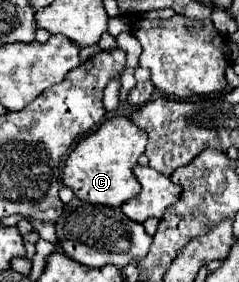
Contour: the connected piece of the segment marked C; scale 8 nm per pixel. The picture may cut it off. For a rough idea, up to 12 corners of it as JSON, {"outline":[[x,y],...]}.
{"outline":[[114,116],[80,140],[62,170],[80,200],[122,206],[146,132]]}

